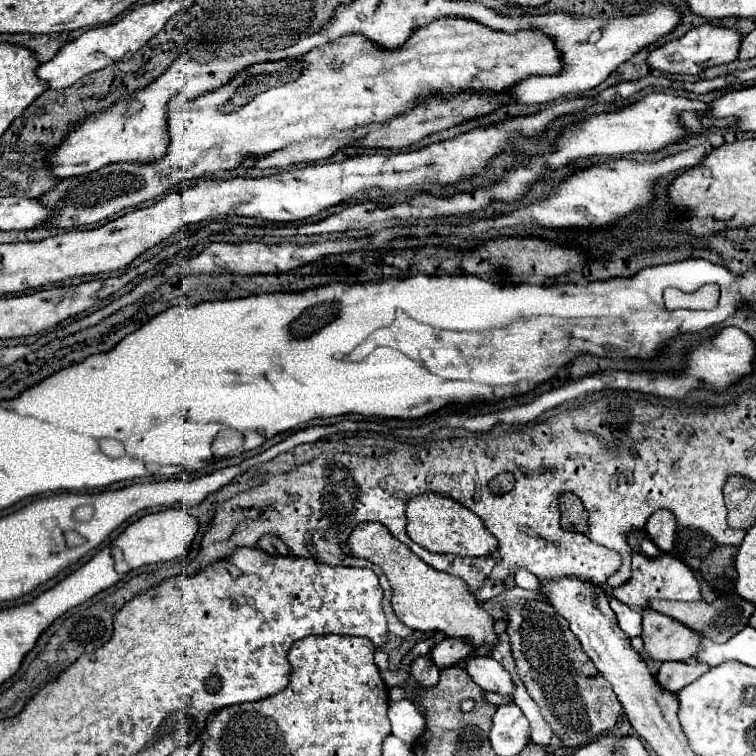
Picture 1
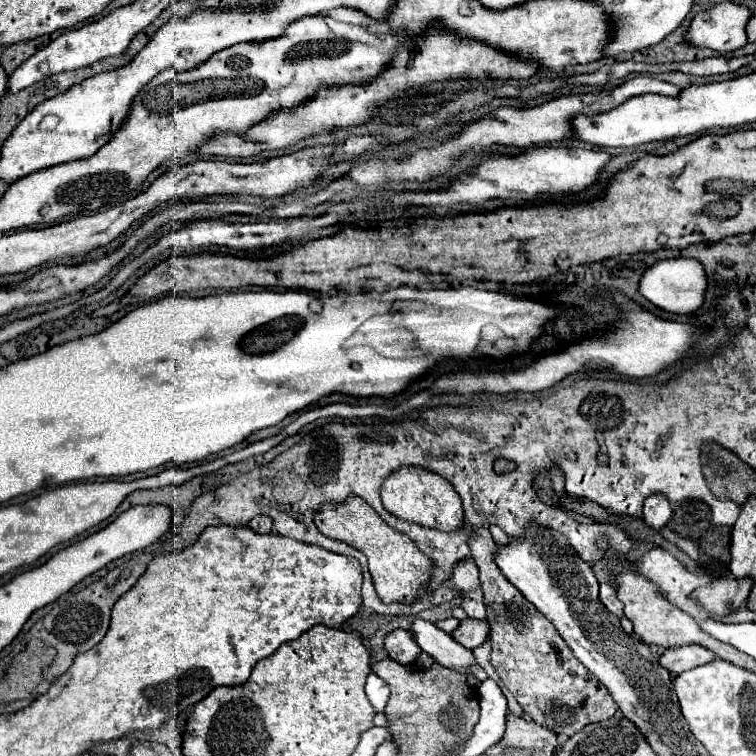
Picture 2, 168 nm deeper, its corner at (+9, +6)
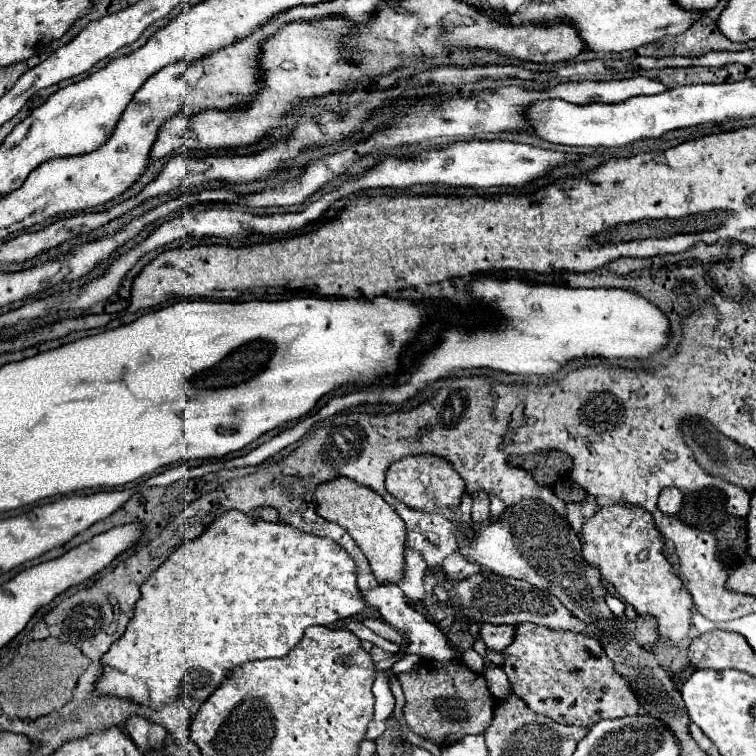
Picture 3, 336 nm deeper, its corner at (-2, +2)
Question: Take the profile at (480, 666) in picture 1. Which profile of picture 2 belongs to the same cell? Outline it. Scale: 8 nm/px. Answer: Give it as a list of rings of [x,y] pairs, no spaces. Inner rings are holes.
[[[415,619],[411,625],[411,633],[419,649],[429,657],[433,657],[433,661],[437,661],[439,665],[461,673],[473,673],[479,681],[487,679],[487,673],[477,665],[473,653],[437,625],[425,619]]]

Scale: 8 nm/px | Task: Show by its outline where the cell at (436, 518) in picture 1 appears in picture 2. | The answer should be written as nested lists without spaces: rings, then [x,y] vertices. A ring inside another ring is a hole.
[[[405,465],[393,471],[393,475],[385,479],[385,485],[381,485],[381,501],[389,513],[409,523],[417,523],[439,531],[455,531],[463,525],[465,513],[463,513],[461,497],[457,495],[453,485],[445,477],[431,473],[429,469],[423,467]]]

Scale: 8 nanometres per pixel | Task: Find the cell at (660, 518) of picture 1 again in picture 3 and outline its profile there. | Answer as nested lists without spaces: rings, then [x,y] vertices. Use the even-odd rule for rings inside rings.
[[[676,487],[664,489],[664,491],[660,493],[658,509],[660,509],[664,515],[676,515],[676,513],[680,511],[680,505],[682,505],[682,493],[680,493]]]

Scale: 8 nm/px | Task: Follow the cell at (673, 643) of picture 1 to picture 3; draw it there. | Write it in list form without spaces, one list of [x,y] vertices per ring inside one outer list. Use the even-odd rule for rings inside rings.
[[[604,507],[582,527],[584,559],[600,567],[602,577],[628,605],[636,609],[638,615],[656,619],[660,637],[680,643],[688,637],[694,603],[680,577],[662,555],[662,547],[662,535],[656,531],[652,517],[646,511],[640,511],[640,507]]]

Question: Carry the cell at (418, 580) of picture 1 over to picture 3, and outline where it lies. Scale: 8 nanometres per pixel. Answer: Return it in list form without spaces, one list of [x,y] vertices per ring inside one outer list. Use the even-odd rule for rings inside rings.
[[[334,479],[314,491],[314,507],[320,517],[340,525],[368,557],[374,577],[380,585],[398,583],[404,575],[404,551],[406,551],[406,525],[398,513],[374,491],[352,483],[352,479]]]

